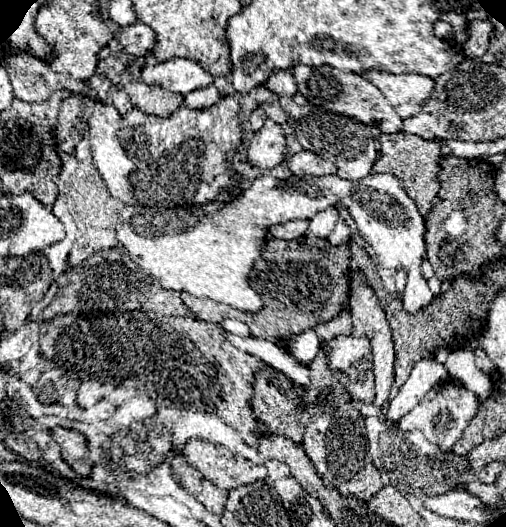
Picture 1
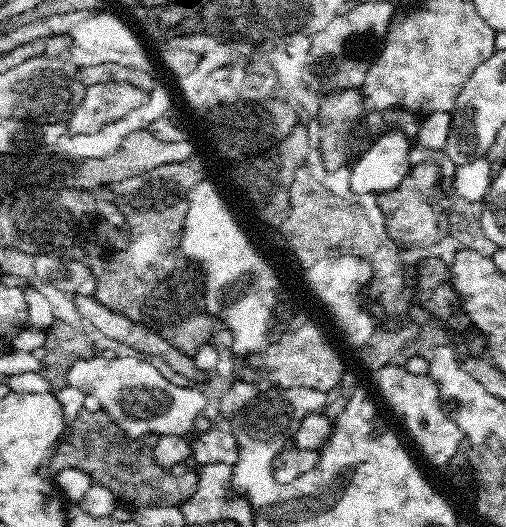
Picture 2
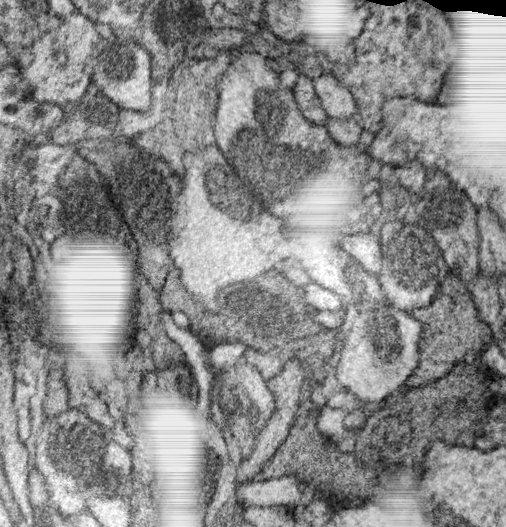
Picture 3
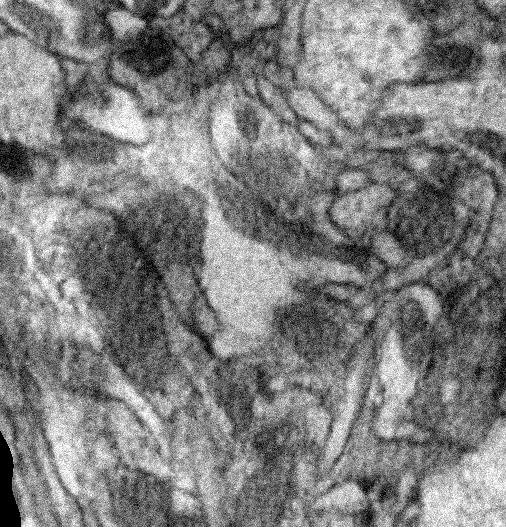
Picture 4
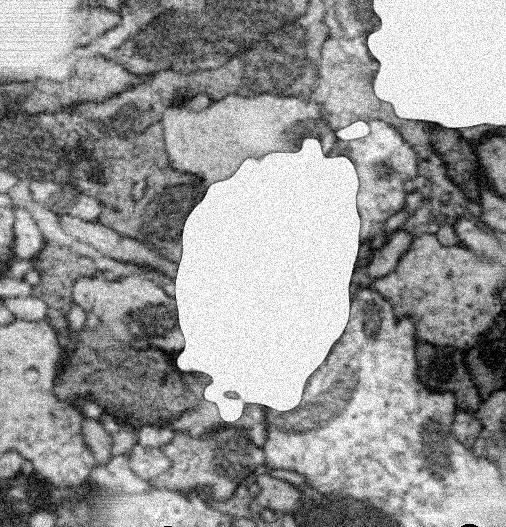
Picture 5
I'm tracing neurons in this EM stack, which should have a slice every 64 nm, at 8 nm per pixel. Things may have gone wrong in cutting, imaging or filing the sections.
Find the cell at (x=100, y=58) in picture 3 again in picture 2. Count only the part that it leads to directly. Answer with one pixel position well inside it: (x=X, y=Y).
(x=384, y=167)

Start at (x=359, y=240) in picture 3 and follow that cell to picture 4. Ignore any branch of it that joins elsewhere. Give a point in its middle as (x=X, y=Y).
(x=384, y=245)

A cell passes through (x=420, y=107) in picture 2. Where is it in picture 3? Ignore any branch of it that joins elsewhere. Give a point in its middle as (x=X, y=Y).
(x=59, y=84)

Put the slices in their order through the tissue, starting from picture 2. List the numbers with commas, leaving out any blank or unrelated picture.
2, 5, 4, 1, 3

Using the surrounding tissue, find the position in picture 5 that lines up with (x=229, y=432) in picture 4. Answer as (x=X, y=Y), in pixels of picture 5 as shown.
(x=95, y=114)

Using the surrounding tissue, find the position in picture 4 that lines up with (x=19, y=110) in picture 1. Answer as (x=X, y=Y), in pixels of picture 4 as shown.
(x=173, y=25)

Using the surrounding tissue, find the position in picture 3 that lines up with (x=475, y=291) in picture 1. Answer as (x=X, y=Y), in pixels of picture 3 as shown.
(x=377, y=475)

